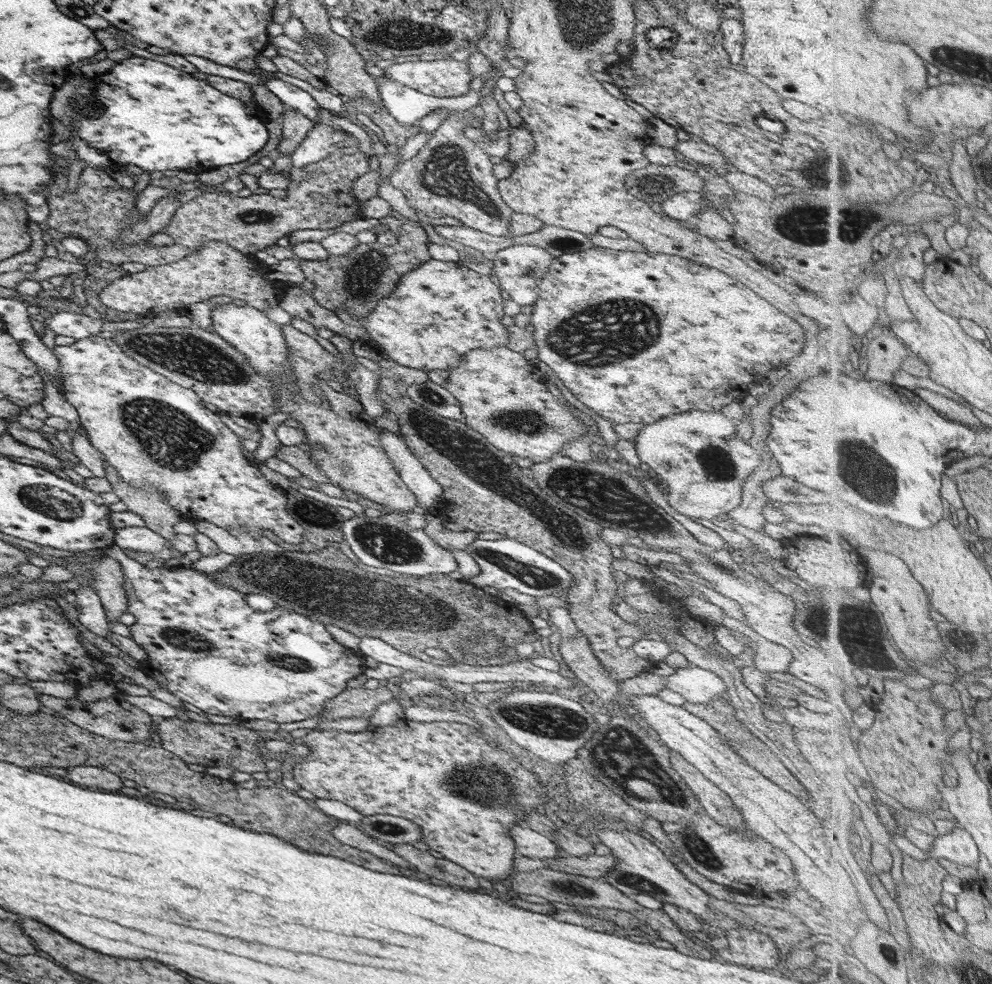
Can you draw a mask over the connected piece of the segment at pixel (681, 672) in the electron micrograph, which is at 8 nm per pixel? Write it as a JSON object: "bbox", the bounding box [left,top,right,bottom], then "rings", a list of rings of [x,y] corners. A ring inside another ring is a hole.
{"bbox":[665,665,725,703],"rings":[[[696,665],[674,669],[671,678],[666,678],[665,688],[677,692],[685,702],[705,703],[715,694],[725,692],[725,684],[714,672],[703,670]]]}

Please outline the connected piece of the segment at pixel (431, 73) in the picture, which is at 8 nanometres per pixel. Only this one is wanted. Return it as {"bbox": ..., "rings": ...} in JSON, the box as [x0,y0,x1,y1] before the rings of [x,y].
{"bbox":[383,58,472,98],"rings":[[[450,58],[429,62],[397,60],[386,68],[383,76],[405,88],[435,98],[463,96],[469,91],[472,80],[468,62]]]}

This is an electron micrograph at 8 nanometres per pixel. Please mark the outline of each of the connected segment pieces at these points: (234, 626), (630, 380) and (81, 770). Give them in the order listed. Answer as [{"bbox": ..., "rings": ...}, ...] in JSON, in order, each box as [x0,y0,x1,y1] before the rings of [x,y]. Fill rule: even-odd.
[{"bbox":[105,542,366,723],"rings":[[[114,542],[106,546],[105,551],[106,555],[119,562],[123,572],[125,611],[135,618],[135,622],[128,628],[133,643],[142,650],[142,656],[138,658],[138,667],[145,674],[150,674],[153,680],[157,680],[171,694],[183,700],[191,700],[199,710],[207,714],[231,718],[239,716],[244,720],[269,720],[277,723],[305,720],[319,714],[324,702],[339,694],[346,687],[347,681],[366,671],[359,654],[334,642],[319,622],[311,622],[309,618],[279,606],[269,611],[255,611],[243,601],[245,594],[215,583],[211,577],[207,577],[208,574],[205,576],[190,568],[173,571],[160,568],[147,570],[145,566],[127,558]],[[209,636],[217,638],[219,648],[235,648],[233,654],[237,658],[241,646],[249,648],[251,652],[263,654],[263,658],[275,654],[293,657],[287,658],[288,670],[261,660],[255,664],[241,664],[237,660],[233,662],[233,658],[219,656],[217,644],[211,644],[207,640]]]},{"bbox":[527,247,801,424],"rings":[[[601,247],[561,254],[551,261],[549,268],[542,274],[537,283],[538,298],[532,305],[531,314],[528,315],[527,324],[533,332],[535,344],[535,359],[544,362],[551,368],[553,374],[561,380],[563,386],[575,396],[583,406],[595,412],[601,418],[607,418],[615,424],[635,422],[635,424],[651,424],[660,418],[679,414],[687,411],[710,410],[720,411],[723,406],[734,401],[741,401],[747,393],[747,384],[751,382],[751,376],[759,376],[761,372],[767,372],[769,366],[777,366],[797,350],[801,350],[801,328],[797,322],[793,322],[785,313],[774,308],[764,299],[761,300],[755,292],[739,284],[738,280],[723,274],[719,270],[709,268],[703,264],[667,254],[643,252],[627,252]]]},{"bbox":[66,766,121,790],"rings":[[[74,766],[67,769],[66,778],[74,785],[99,790],[117,790],[121,788],[121,778],[115,774],[93,766]]]}]

